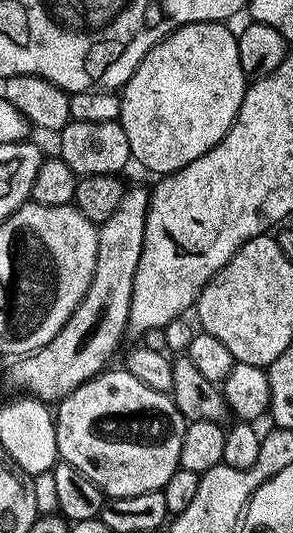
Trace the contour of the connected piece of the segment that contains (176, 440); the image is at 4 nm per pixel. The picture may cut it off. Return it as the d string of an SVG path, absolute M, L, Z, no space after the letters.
M106 371L66 398L62 410L56 413L58 456L75 472L96 484L109 498L163 492L166 484L183 468L188 418L178 410L169 392L161 393L158 387L142 382L127 371Z

